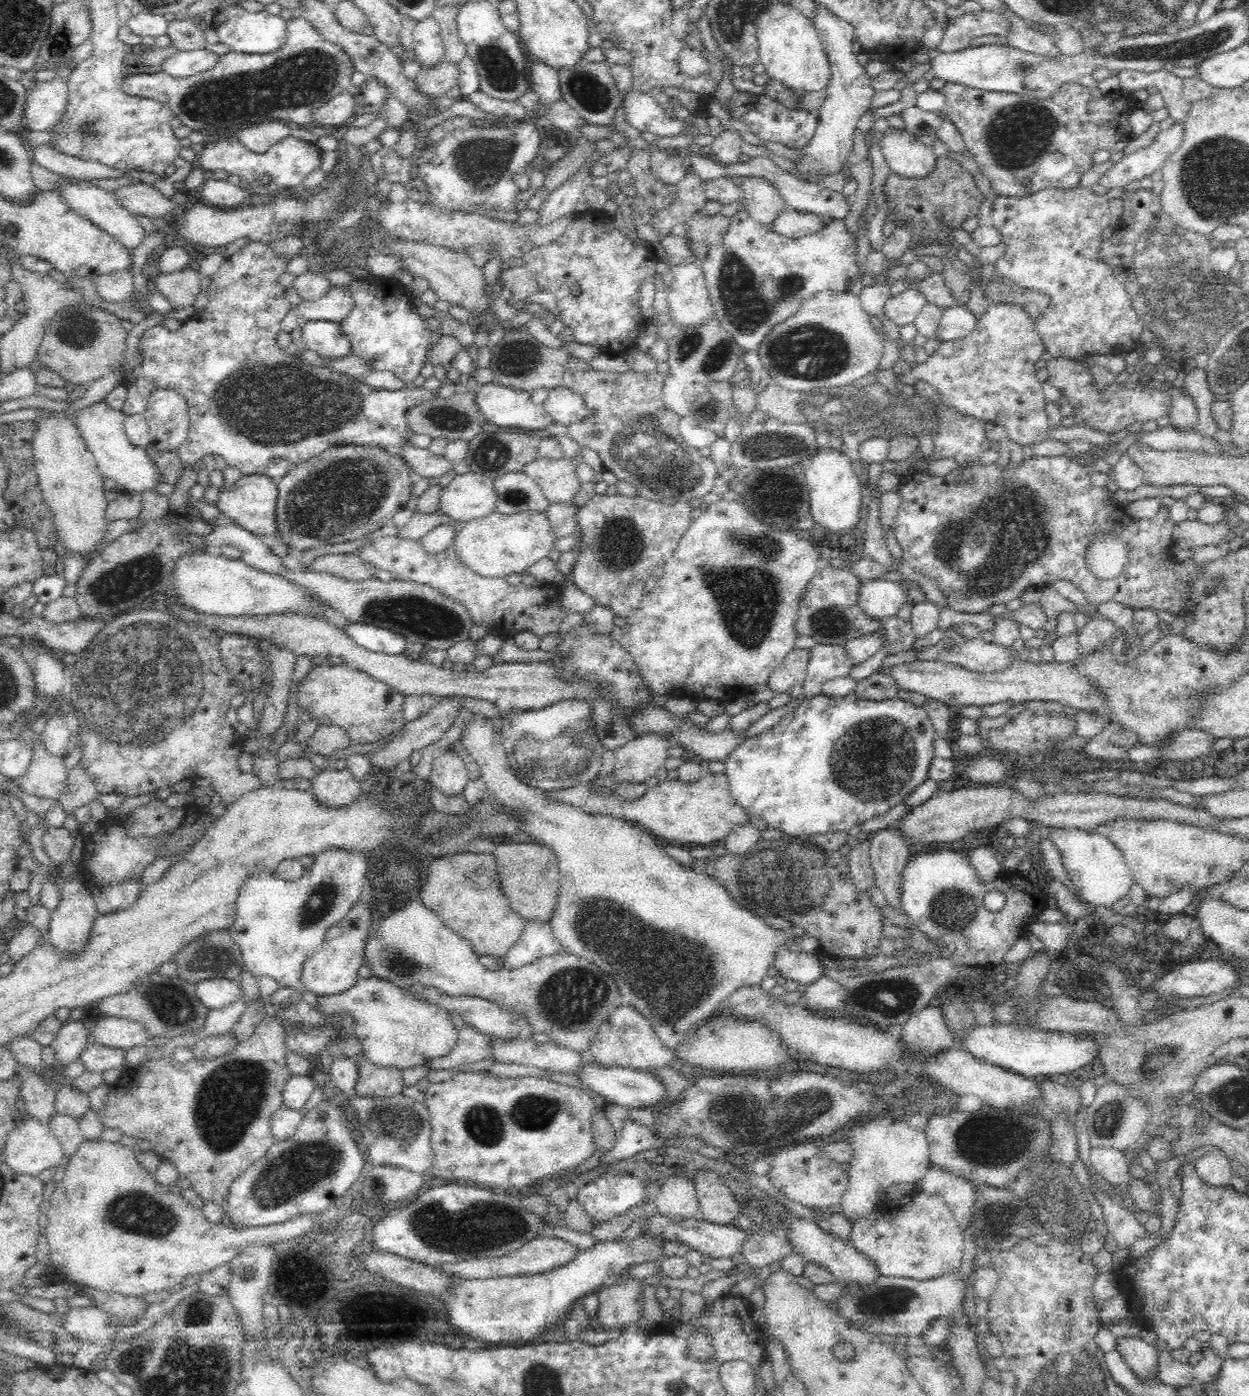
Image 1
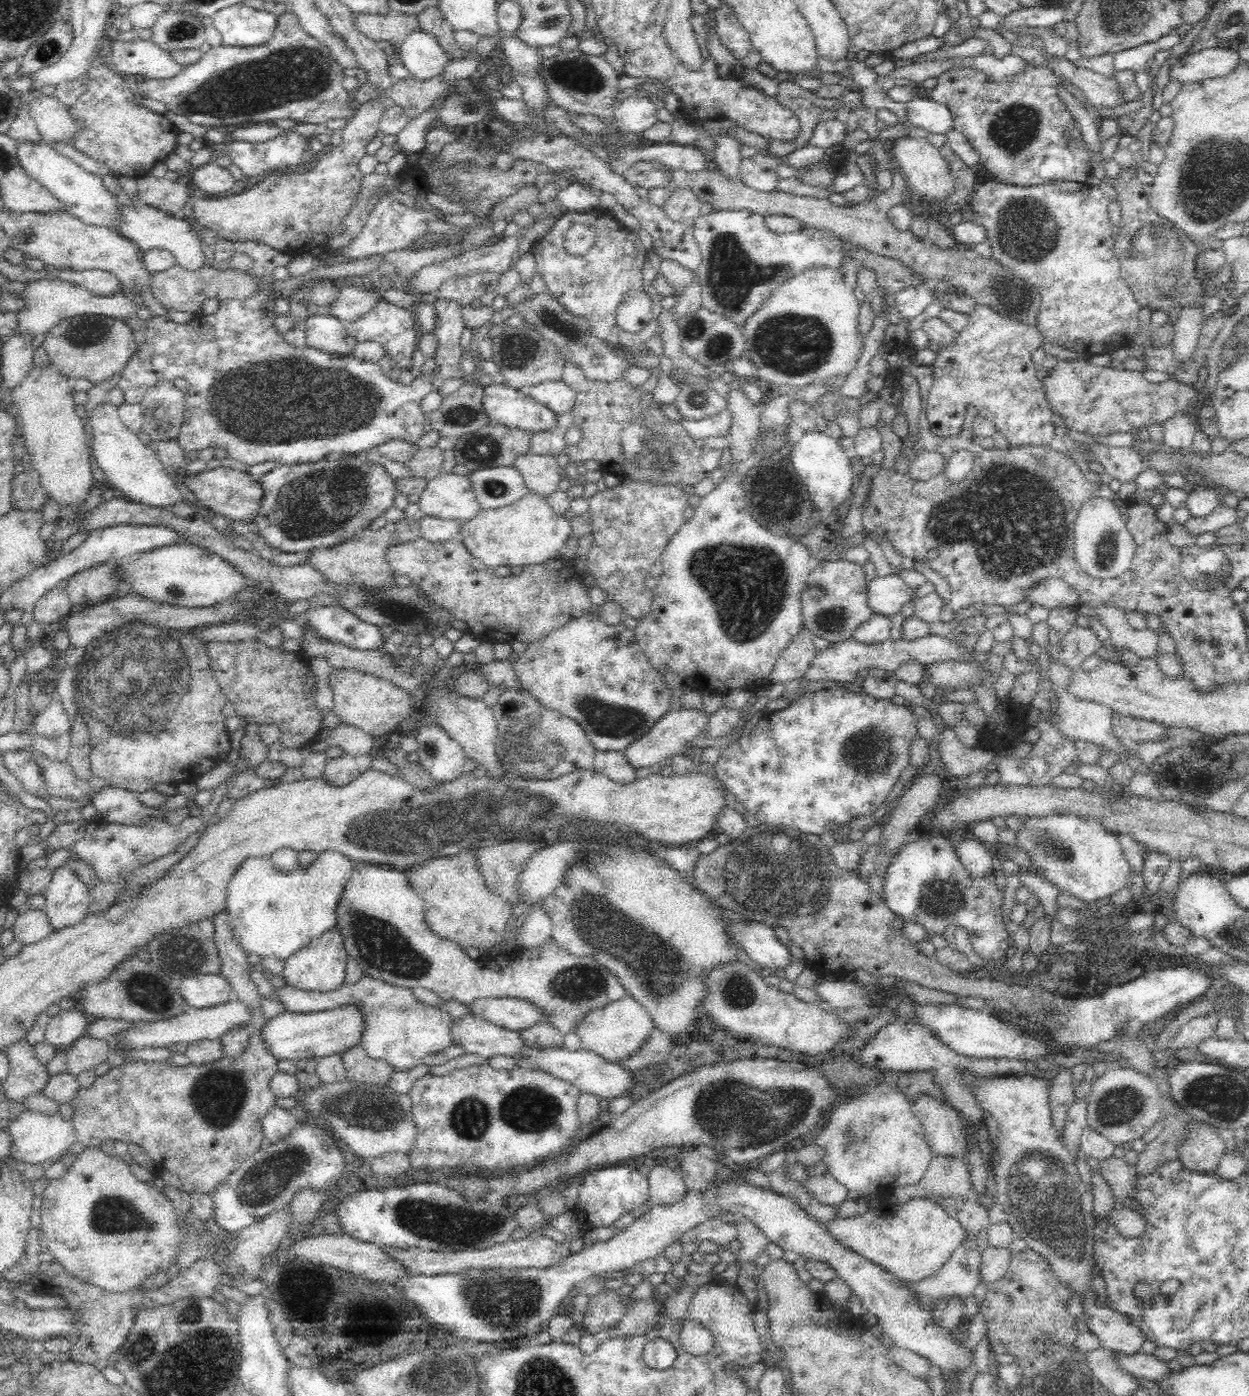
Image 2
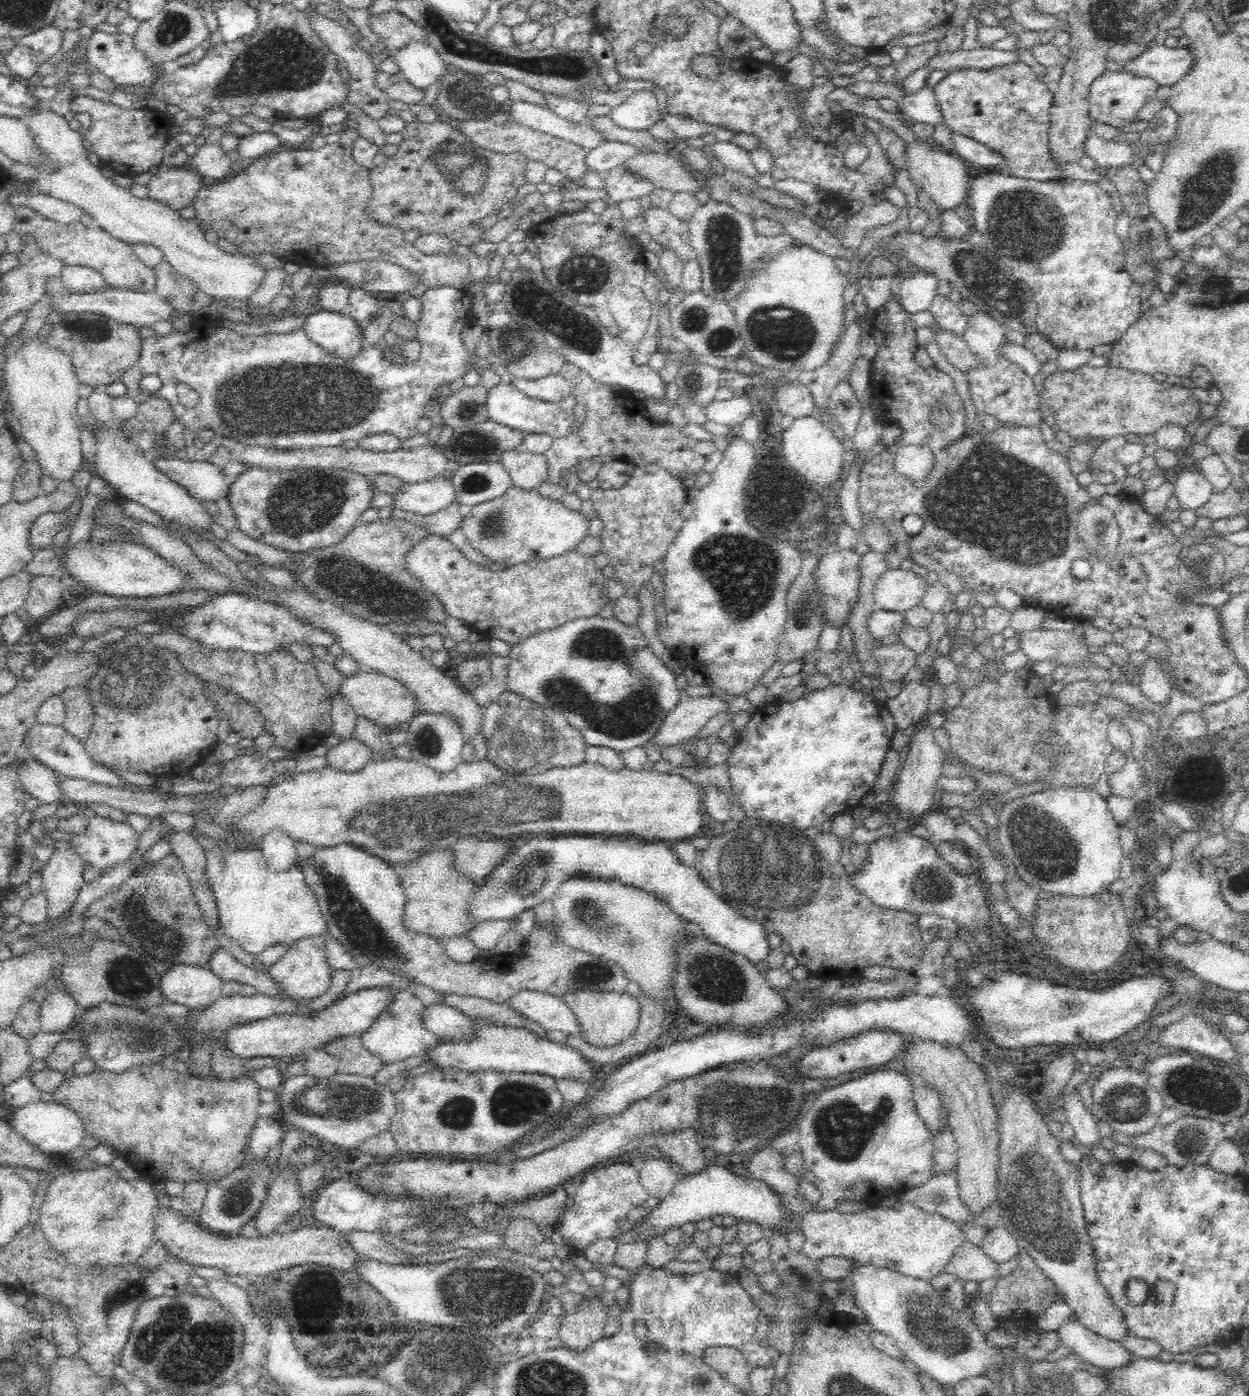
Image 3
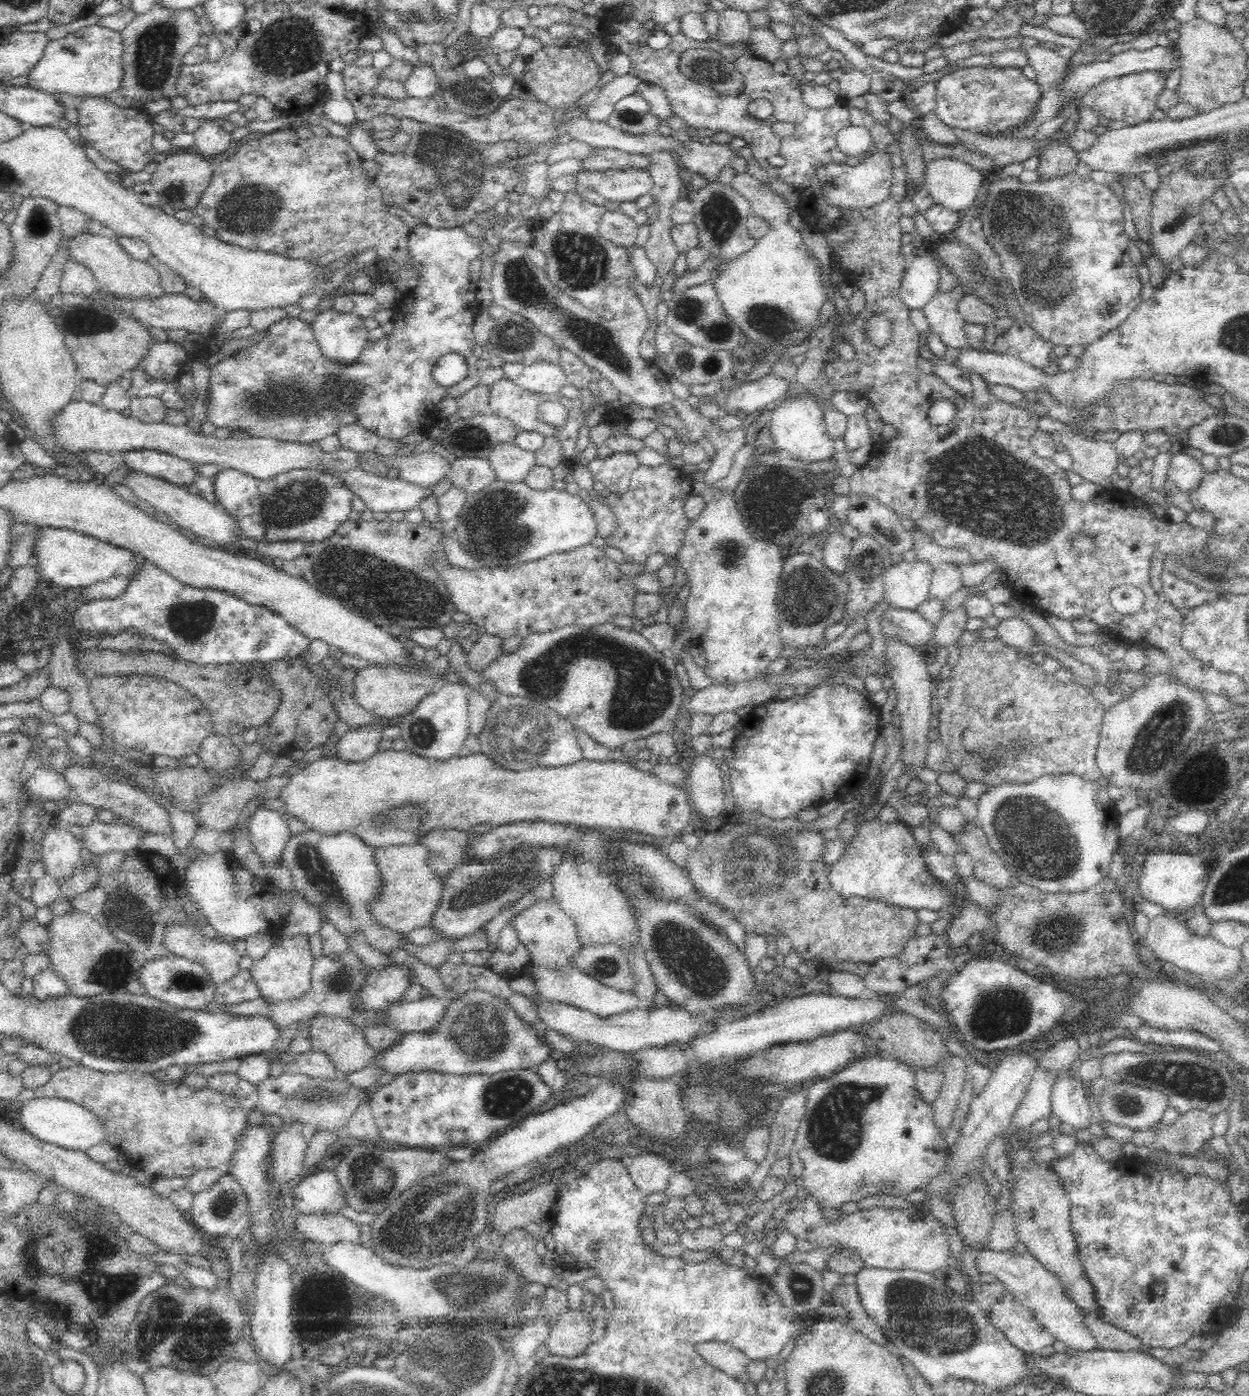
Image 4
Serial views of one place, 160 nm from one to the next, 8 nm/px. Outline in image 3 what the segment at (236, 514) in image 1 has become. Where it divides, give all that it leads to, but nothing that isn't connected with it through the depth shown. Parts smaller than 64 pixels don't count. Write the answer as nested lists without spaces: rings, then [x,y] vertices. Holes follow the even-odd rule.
[[[176,456],[150,457],[158,472],[179,484],[201,503],[216,502],[227,496],[229,484],[223,479],[221,469],[208,461],[190,461]]]

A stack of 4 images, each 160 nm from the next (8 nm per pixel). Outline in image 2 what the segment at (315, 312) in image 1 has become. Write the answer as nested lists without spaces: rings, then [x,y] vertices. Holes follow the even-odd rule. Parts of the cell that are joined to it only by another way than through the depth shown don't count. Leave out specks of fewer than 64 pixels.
[[[354,284],[342,288],[336,303],[325,312],[336,316],[345,324],[352,324],[372,311],[381,300],[381,294],[373,292],[371,288]]]

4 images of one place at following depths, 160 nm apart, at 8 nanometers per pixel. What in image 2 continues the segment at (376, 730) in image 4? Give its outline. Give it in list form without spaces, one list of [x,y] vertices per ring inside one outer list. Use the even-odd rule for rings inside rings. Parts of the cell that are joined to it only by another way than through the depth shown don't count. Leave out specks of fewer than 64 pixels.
[[[364,753],[362,756],[350,756],[342,754],[338,758],[328,760],[324,768],[324,776],[333,784],[344,785],[356,780],[362,773],[372,768],[373,753]]]

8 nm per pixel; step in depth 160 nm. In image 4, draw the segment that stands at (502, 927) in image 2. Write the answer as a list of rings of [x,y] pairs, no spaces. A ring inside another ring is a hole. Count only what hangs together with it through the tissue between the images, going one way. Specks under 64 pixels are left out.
[[[402,844],[388,848],[373,848],[379,870],[380,886],[369,900],[367,911],[384,928],[405,936],[416,928],[428,926],[442,890],[441,878],[427,864],[426,849],[418,844]]]

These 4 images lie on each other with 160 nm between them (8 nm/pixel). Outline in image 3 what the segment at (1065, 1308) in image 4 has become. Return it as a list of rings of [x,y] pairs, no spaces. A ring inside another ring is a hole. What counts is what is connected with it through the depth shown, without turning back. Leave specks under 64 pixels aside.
[[[965,1241],[952,1256],[951,1263],[946,1267],[946,1272],[954,1275],[960,1281],[982,1282],[983,1280],[998,1276],[1000,1266],[987,1256],[981,1248]],[[1072,1314],[1068,1322],[1060,1324],[1055,1332],[1062,1346],[1070,1348],[1073,1355],[1098,1368],[1108,1370],[1135,1357],[1119,1342],[1098,1336],[1091,1329],[1085,1328],[1076,1314]]]

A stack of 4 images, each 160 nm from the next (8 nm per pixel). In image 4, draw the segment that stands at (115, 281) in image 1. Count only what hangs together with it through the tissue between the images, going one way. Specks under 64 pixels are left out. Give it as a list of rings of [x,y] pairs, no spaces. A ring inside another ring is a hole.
[[[70,260],[64,264],[59,291],[63,294],[76,294],[90,298],[98,292],[92,272],[82,264]]]

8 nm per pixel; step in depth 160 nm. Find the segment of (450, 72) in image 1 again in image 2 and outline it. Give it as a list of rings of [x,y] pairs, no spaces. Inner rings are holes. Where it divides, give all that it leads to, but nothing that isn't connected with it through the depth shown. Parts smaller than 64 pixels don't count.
[[[438,75],[430,80],[408,78],[394,82],[391,86],[390,102],[403,108],[408,118],[418,116],[438,98],[447,94],[448,82]]]

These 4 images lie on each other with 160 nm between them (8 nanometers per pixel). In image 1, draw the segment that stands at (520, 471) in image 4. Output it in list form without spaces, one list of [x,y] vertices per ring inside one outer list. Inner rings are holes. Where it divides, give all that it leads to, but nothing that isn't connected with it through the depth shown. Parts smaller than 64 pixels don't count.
[[[564,456],[558,460],[535,458],[524,465],[523,473],[535,482],[549,504],[566,504],[580,490],[576,467],[574,460]]]

